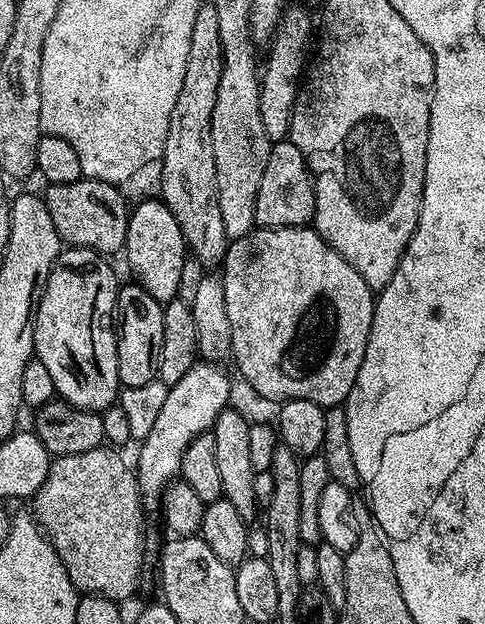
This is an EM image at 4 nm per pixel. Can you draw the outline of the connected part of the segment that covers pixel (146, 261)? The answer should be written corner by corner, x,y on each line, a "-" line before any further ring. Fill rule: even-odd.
158,197
147,198
144,202
137,203
136,206
134,203
133,209
128,213
126,254
127,262
131,265
132,272
135,273
134,281
141,288
145,288
145,292
149,292
149,296
153,296
164,304
178,298
181,268
188,257
189,247
186,240
183,239
181,224
177,224
177,216
173,216
173,212
169,212
169,208

